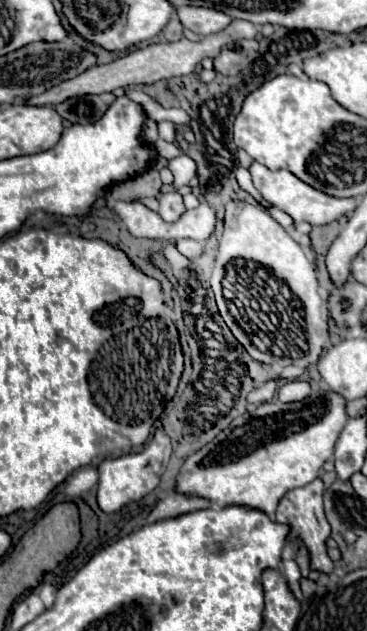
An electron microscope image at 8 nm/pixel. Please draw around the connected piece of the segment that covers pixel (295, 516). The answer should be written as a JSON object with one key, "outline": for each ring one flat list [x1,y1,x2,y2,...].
{"outline":[[320,479,300,487,300,489,292,489,288,491,278,509,276,509,276,521,280,523,290,523,292,525,292,535,296,537,302,537,302,541,306,543,306,549,308,549,308,555,310,555,310,569,312,571,318,571,318,573,332,573,334,569,334,563,332,559,328,557,328,539,330,539,330,525,324,517,324,507,322,507,322,495,324,495,324,485]]}

